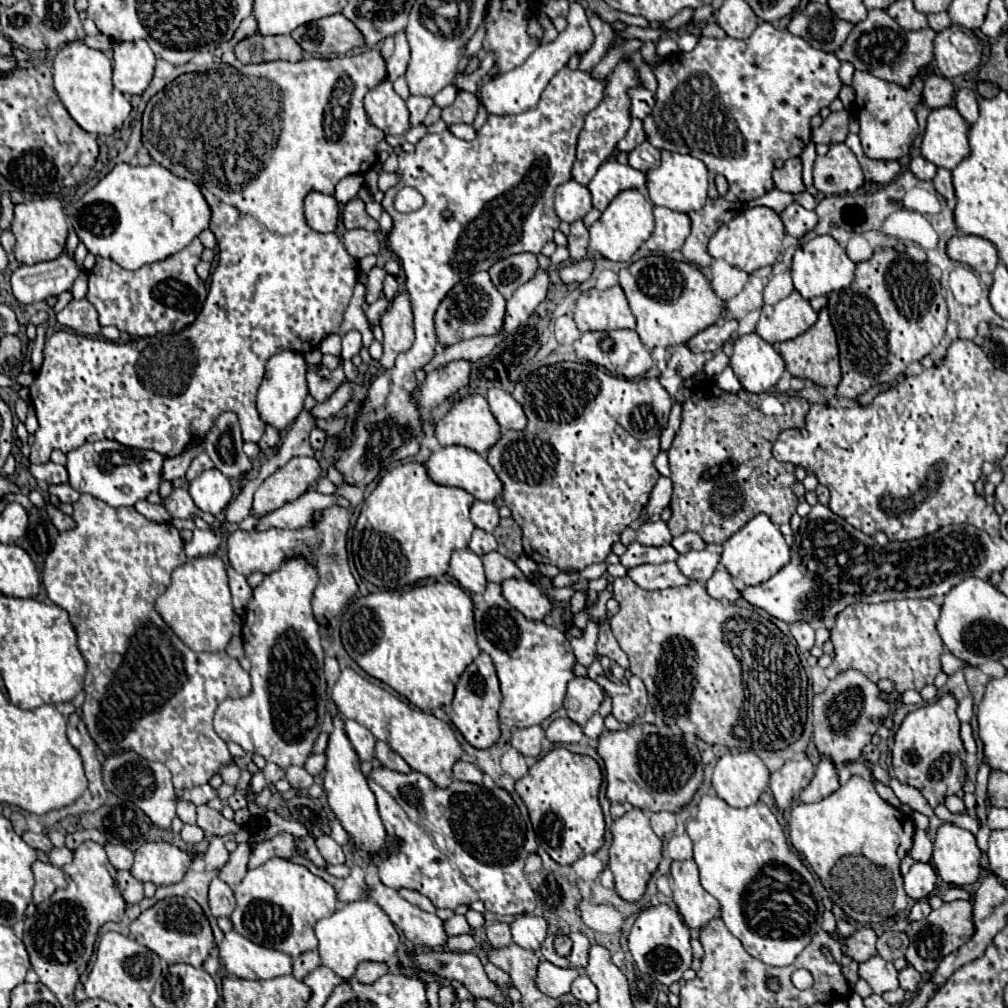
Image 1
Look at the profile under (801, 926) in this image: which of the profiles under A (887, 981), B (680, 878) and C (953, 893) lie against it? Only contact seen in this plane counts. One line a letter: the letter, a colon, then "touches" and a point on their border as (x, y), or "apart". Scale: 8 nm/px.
A: apart
B: touches (705, 889)
C: apart

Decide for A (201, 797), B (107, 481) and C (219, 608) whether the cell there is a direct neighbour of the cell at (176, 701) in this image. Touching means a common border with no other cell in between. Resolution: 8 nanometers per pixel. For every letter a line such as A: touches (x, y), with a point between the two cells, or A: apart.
A: touches (191, 787)
B: touches (105, 501)
C: touches (169, 625)

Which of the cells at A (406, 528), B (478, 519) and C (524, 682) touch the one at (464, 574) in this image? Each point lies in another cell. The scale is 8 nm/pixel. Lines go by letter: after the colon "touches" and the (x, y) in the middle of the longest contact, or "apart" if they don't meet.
A: touches (451, 555)
B: apart
C: touches (483, 591)

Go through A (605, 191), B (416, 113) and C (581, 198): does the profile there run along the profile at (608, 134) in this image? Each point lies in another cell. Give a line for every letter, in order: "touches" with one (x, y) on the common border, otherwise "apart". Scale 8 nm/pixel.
A: touches (598, 168)
B: apart
C: touches (578, 182)

